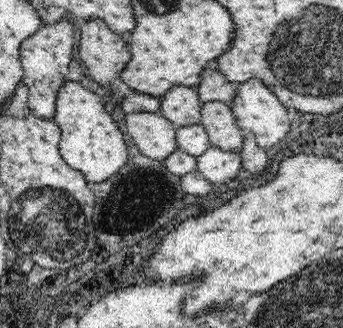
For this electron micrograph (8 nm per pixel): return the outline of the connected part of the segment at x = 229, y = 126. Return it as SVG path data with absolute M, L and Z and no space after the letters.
M221 101L202 103L200 125L205 128L211 146L237 154L242 151L243 130L237 125L230 104Z

